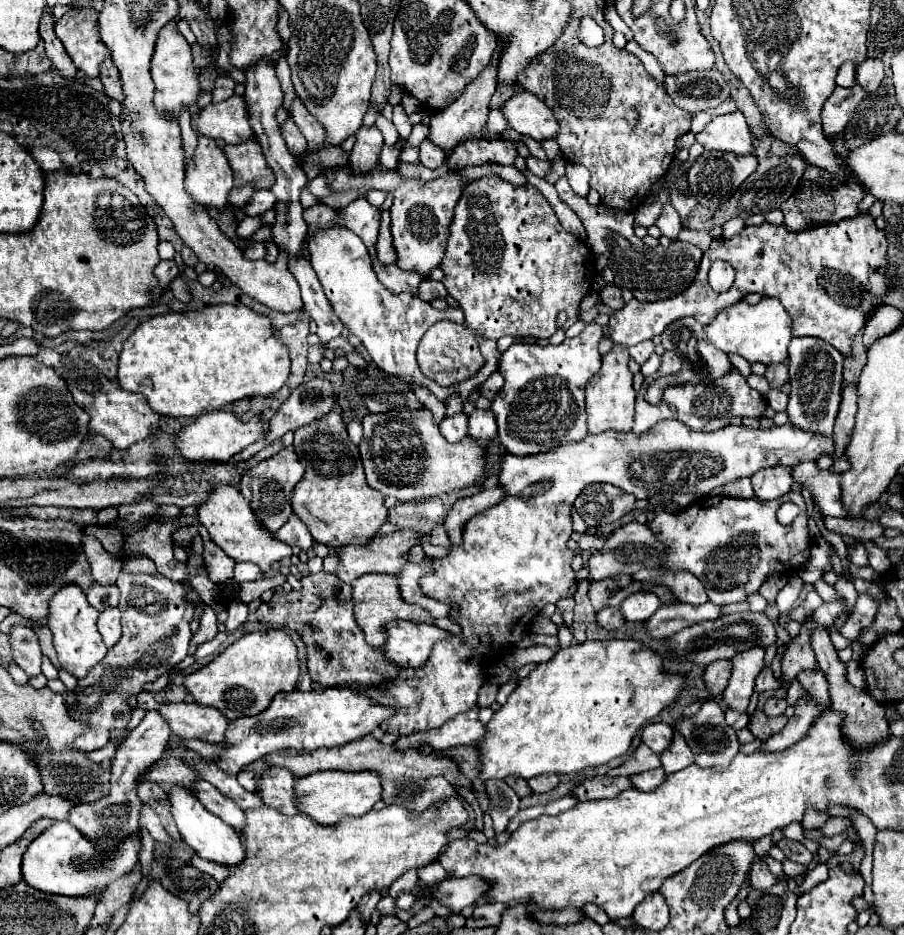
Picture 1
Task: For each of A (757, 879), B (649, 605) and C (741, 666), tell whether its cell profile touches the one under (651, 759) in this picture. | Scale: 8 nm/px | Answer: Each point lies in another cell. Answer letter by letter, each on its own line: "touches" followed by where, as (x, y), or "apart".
A: apart
B: apart
C: apart

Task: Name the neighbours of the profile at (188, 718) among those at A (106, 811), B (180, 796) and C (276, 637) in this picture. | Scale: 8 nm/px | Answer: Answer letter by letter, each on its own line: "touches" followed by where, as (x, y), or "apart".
A: touches (166, 721)
B: apart
C: touches (214, 709)

